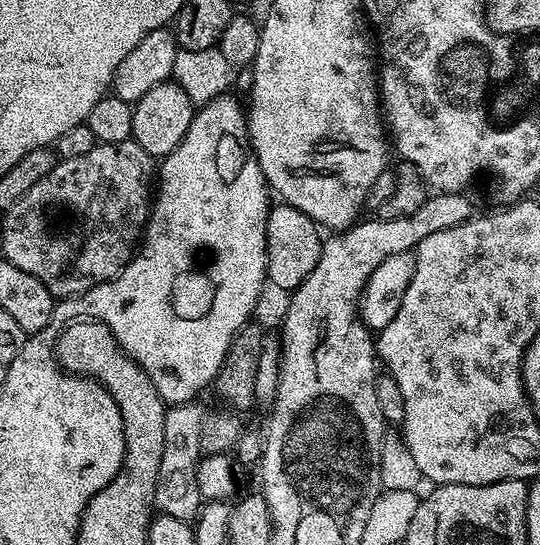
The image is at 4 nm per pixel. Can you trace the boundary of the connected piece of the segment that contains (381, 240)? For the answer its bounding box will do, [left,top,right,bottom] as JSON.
[273,216,425,480]

